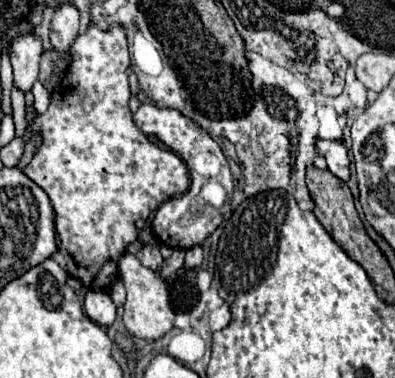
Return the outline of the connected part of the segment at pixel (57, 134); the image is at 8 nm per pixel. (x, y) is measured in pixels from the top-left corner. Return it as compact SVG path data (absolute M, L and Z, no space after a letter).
M87 26L71 46L71 64L59 88L53 90L49 110L45 114L37 114L25 134L25 140L29 140L37 130L43 134L43 144L35 152L25 174L51 198L55 228L61 238L59 250L53 258L69 276L79 278L91 290L109 290L111 282L117 278L117 262L125 254L125 246L137 240L135 222L145 220L165 200L175 194L183 194L189 188L187 164L175 152L149 142L135 126L127 106L131 98L125 74L127 68L129 52L123 28L113 26L103 32L95 26Z

